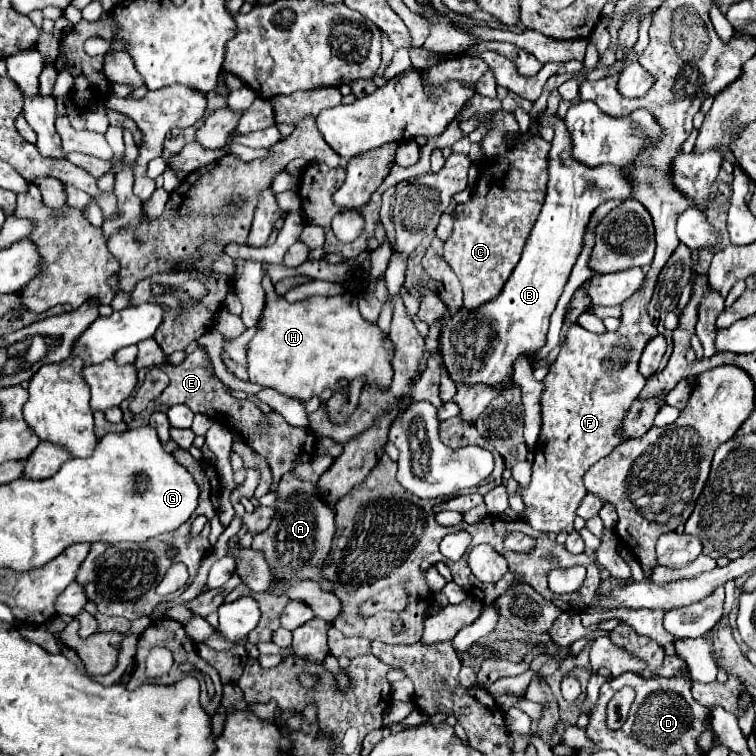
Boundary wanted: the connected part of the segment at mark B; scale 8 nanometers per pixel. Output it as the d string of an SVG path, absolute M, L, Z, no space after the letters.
M542 114L540 126L552 126L556 132L550 150L550 180L542 212L528 236L522 258L506 280L502 292L492 298L492 302L486 302L476 310L460 308L446 320L440 332L438 350L442 364L456 386L482 384L504 388L512 382L514 362L520 356L532 358L536 350L546 344L550 316L564 290L570 270L582 252L584 230L590 222L592 212L606 200L630 198L630 182L620 168L588 168L572 160L572 142L562 118Z

